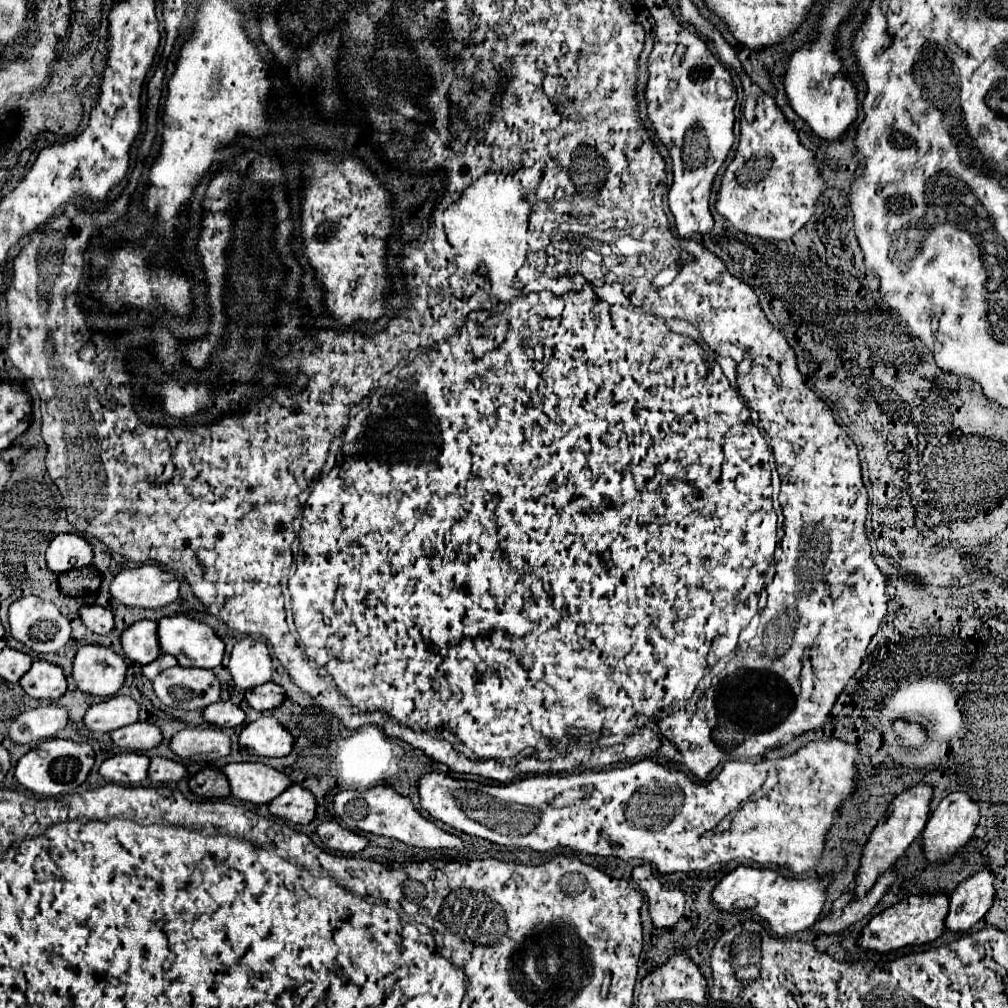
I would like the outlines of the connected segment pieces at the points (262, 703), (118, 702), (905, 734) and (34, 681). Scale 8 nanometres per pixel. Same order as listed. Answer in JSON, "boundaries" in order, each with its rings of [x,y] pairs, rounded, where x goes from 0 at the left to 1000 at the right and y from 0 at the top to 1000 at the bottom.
{"boundaries":[[[[264,678],[258,682],[246,684],[244,693],[248,701],[252,701],[254,705],[268,705],[268,703],[274,703],[282,695],[282,684],[278,684],[278,680],[274,678]]],[[[111,691],[107,695],[101,695],[97,699],[91,699],[83,711],[83,717],[89,725],[101,725],[109,727],[113,723],[119,723],[123,719],[131,719],[137,715],[139,697],[131,691]]],[[[889,715],[887,723],[889,723],[897,741],[913,741],[919,735],[919,725],[911,717]]],[[[34,656],[30,666],[20,674],[20,680],[30,691],[36,691],[36,693],[60,693],[67,682],[62,662],[58,662],[56,658],[50,658],[50,656]]]]}

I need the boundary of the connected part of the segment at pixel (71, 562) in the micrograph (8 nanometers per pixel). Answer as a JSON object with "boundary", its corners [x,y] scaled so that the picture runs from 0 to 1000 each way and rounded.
{"boundary":[[[62,529],[58,531],[48,547],[46,547],[46,559],[54,568],[65,568],[69,564],[79,564],[89,561],[93,555],[89,539],[73,529]]]}

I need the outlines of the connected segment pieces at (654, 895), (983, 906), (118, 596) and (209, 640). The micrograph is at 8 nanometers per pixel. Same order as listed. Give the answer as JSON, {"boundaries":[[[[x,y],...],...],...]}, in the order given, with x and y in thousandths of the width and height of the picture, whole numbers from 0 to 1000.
{"boundaries":[[[[643,856],[629,860],[627,872],[633,876],[635,884],[639,884],[639,888],[643,890],[643,902],[649,918],[651,920],[671,918],[679,906],[679,886],[671,878],[655,874],[655,870],[647,866],[647,860]]],[[[972,862],[968,868],[956,872],[942,888],[938,920],[942,924],[960,924],[980,906],[986,886],[986,866],[982,862]]],[[[157,561],[123,564],[113,572],[109,580],[109,588],[117,598],[145,604],[159,604],[171,598],[177,592],[177,584],[179,578],[175,572]]],[[[183,610],[163,612],[157,616],[161,648],[173,650],[179,660],[212,664],[220,658],[222,636],[210,622],[190,616]]]]}

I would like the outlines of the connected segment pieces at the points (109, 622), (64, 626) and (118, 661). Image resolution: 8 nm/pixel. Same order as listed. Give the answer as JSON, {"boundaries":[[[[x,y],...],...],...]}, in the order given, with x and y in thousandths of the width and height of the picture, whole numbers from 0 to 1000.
{"boundaries":[[[[87,600],[79,604],[79,614],[83,616],[83,620],[97,628],[97,630],[107,630],[113,624],[113,608],[105,602],[99,600]]],[[[34,590],[22,592],[10,600],[10,622],[12,622],[12,630],[18,636],[22,636],[26,644],[30,644],[32,648],[56,648],[69,636],[69,628],[71,628],[69,616],[60,608],[60,604],[54,598]]],[[[79,642],[73,654],[71,670],[79,686],[87,689],[111,691],[123,680],[127,658],[107,642]]]]}

